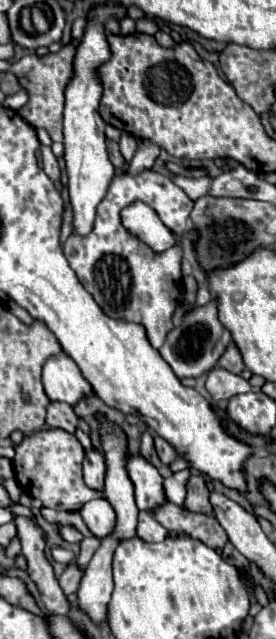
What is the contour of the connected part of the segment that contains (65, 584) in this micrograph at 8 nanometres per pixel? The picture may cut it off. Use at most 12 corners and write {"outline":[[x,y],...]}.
{"outline":[[76,563],[58,577],[64,595],[78,591],[82,571]]}

